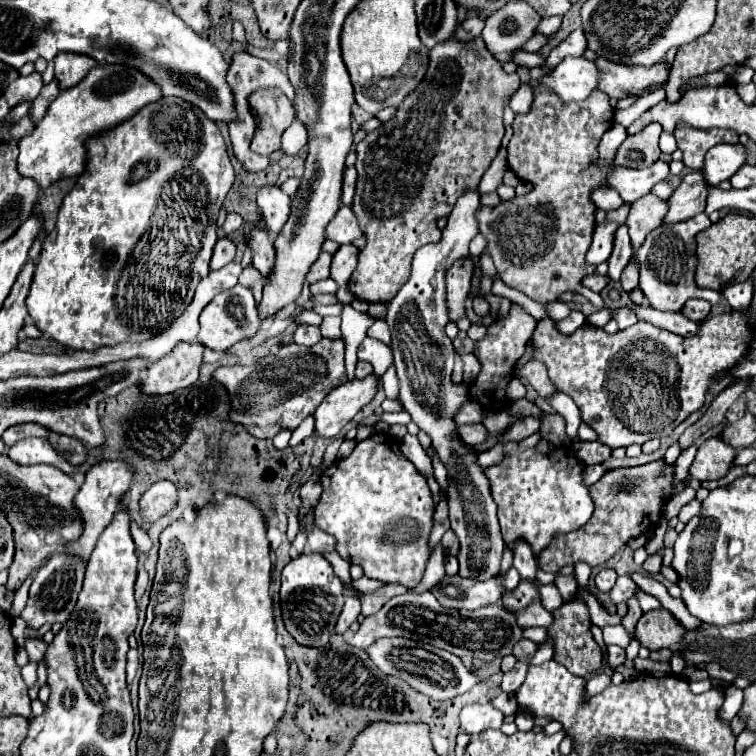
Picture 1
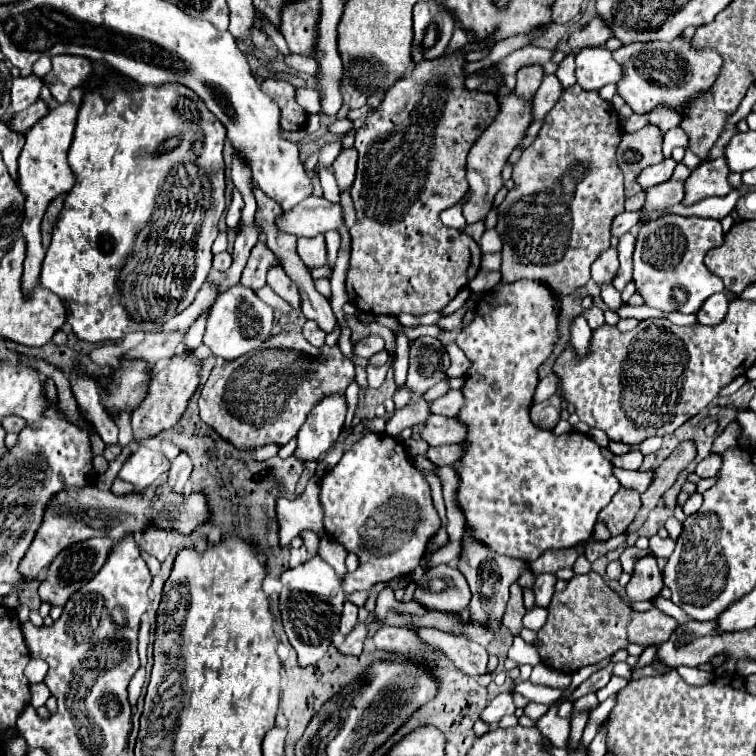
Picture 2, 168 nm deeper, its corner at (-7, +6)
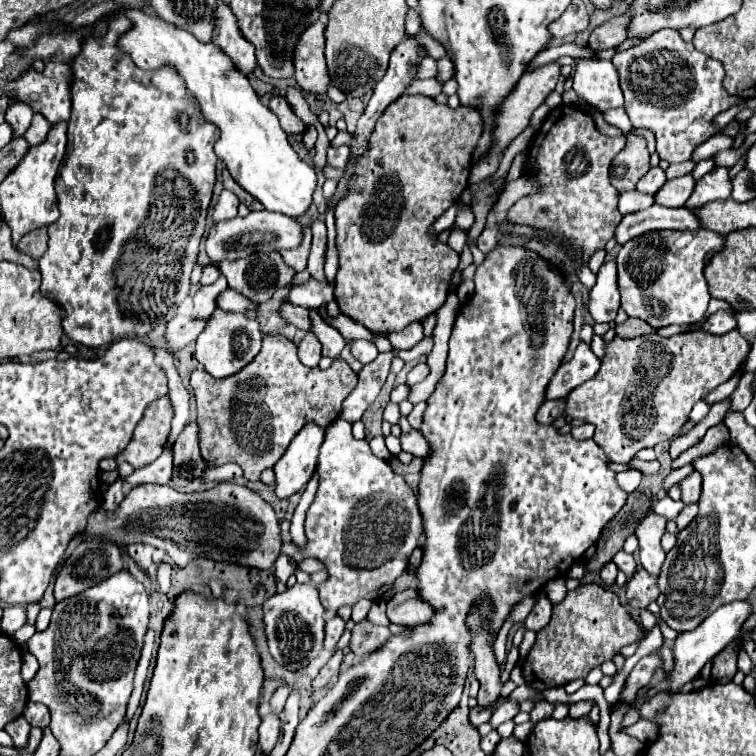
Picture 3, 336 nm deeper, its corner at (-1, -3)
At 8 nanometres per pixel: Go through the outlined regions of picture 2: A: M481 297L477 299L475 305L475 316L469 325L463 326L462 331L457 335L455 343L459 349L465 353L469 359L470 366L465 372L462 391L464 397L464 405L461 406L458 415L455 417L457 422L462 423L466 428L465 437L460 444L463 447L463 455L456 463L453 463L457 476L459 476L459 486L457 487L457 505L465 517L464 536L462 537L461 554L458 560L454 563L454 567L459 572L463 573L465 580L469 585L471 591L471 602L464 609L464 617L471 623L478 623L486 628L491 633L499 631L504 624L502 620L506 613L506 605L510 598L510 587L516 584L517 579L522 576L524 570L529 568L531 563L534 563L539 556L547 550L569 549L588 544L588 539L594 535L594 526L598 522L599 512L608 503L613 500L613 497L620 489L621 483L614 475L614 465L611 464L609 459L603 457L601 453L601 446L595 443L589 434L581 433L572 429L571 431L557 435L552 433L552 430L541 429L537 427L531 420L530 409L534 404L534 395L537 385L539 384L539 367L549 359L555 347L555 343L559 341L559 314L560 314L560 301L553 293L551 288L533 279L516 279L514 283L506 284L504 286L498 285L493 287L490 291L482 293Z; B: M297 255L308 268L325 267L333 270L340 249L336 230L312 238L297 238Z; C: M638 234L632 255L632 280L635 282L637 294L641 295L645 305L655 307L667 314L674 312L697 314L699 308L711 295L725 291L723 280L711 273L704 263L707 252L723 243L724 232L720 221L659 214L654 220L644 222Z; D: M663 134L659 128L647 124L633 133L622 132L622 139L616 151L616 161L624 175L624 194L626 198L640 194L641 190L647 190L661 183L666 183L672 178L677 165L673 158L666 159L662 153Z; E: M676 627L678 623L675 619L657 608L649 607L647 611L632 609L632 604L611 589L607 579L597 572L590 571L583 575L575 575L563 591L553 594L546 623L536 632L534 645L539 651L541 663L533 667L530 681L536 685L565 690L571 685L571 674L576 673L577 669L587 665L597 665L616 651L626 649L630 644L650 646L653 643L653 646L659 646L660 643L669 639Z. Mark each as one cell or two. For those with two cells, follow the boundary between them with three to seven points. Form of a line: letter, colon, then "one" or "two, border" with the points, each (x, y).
A: two, border (466, 529), (476, 540), (495, 553), (522, 559), (528, 565)
B: two, border (324, 234), (326, 250), (325, 266)
C: one
D: two, border (664, 159), (654, 164), (649, 164), (636, 177), (636, 182), (642, 189)
E: two, border (541, 662), (556, 668), (570, 674)

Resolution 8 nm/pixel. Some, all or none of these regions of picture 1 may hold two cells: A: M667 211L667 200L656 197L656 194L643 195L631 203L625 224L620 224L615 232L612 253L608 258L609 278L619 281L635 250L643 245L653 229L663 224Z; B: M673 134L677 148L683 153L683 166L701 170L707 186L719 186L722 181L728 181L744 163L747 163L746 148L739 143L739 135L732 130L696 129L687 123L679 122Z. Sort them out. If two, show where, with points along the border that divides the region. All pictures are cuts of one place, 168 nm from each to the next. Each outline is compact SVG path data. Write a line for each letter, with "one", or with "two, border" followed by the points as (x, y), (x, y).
A: two, border (625, 223), (628, 227), (630, 244), (634, 250)
B: two, border (738, 143), (720, 143), (713, 146), (703, 156), (701, 169)

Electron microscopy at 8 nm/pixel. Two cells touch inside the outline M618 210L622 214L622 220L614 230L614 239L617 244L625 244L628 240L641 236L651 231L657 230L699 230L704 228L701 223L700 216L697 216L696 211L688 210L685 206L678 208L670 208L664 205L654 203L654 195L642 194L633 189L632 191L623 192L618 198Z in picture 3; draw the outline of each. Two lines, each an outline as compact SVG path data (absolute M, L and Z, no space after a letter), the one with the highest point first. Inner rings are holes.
M633 189L632 191L621 193L617 201L619 213L626 215L652 206L654 204L654 195L642 194Z
M652 204L649 208L622 215L622 220L614 230L617 244L625 244L628 240L657 230L699 230L704 228L696 211L685 206L670 208Z

